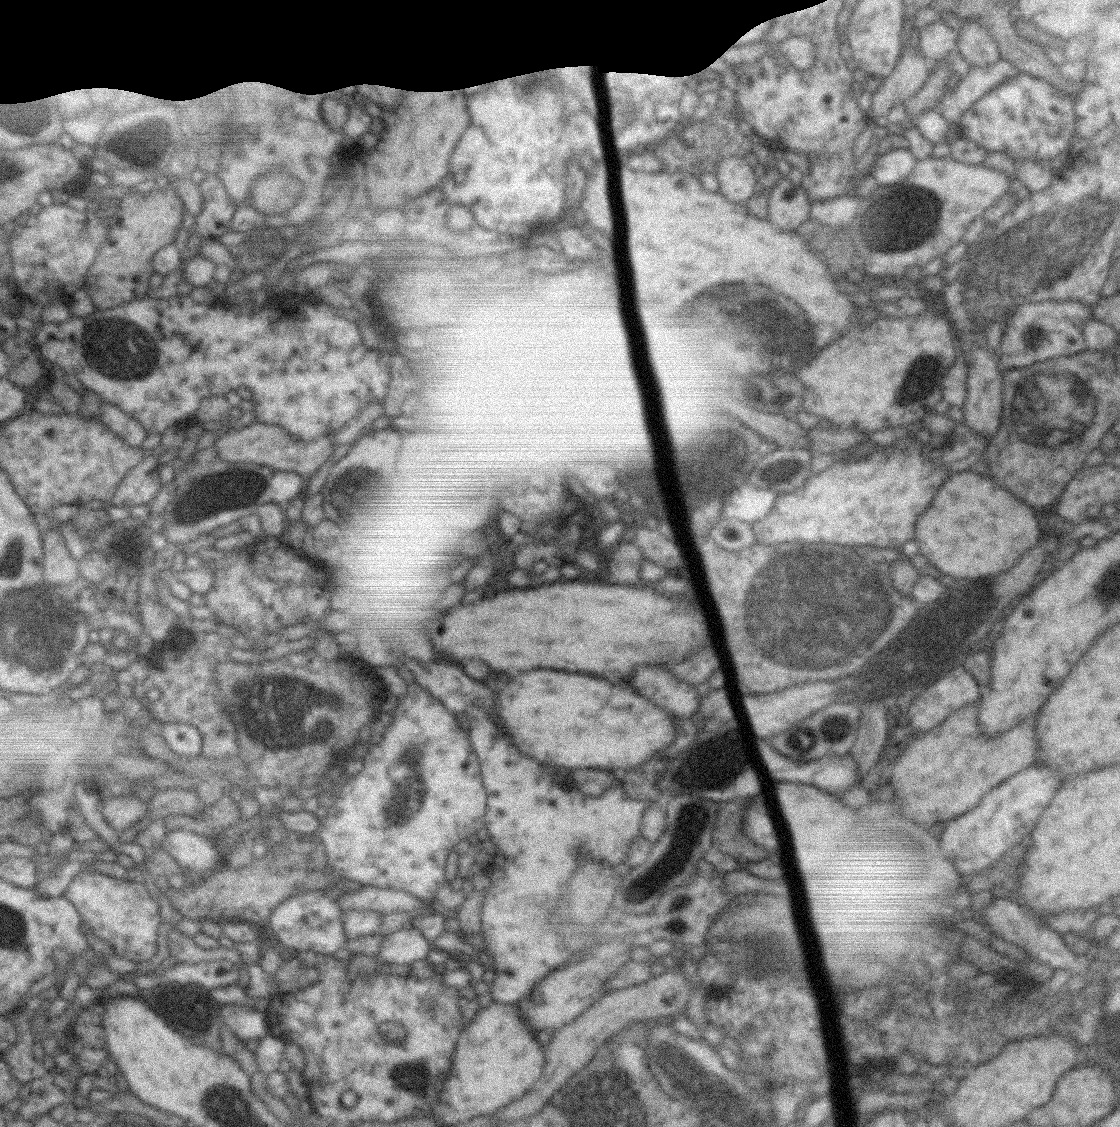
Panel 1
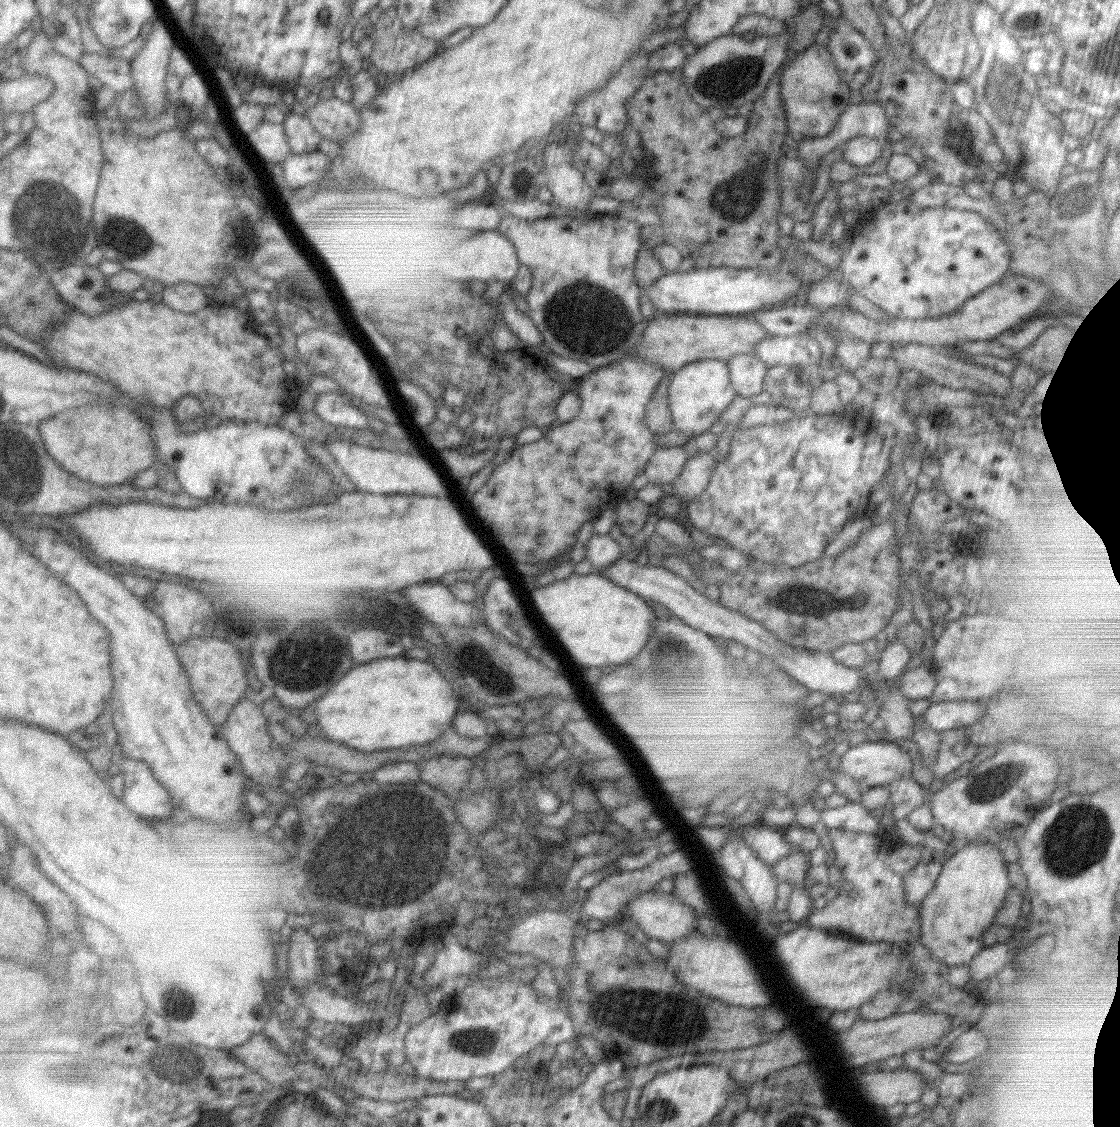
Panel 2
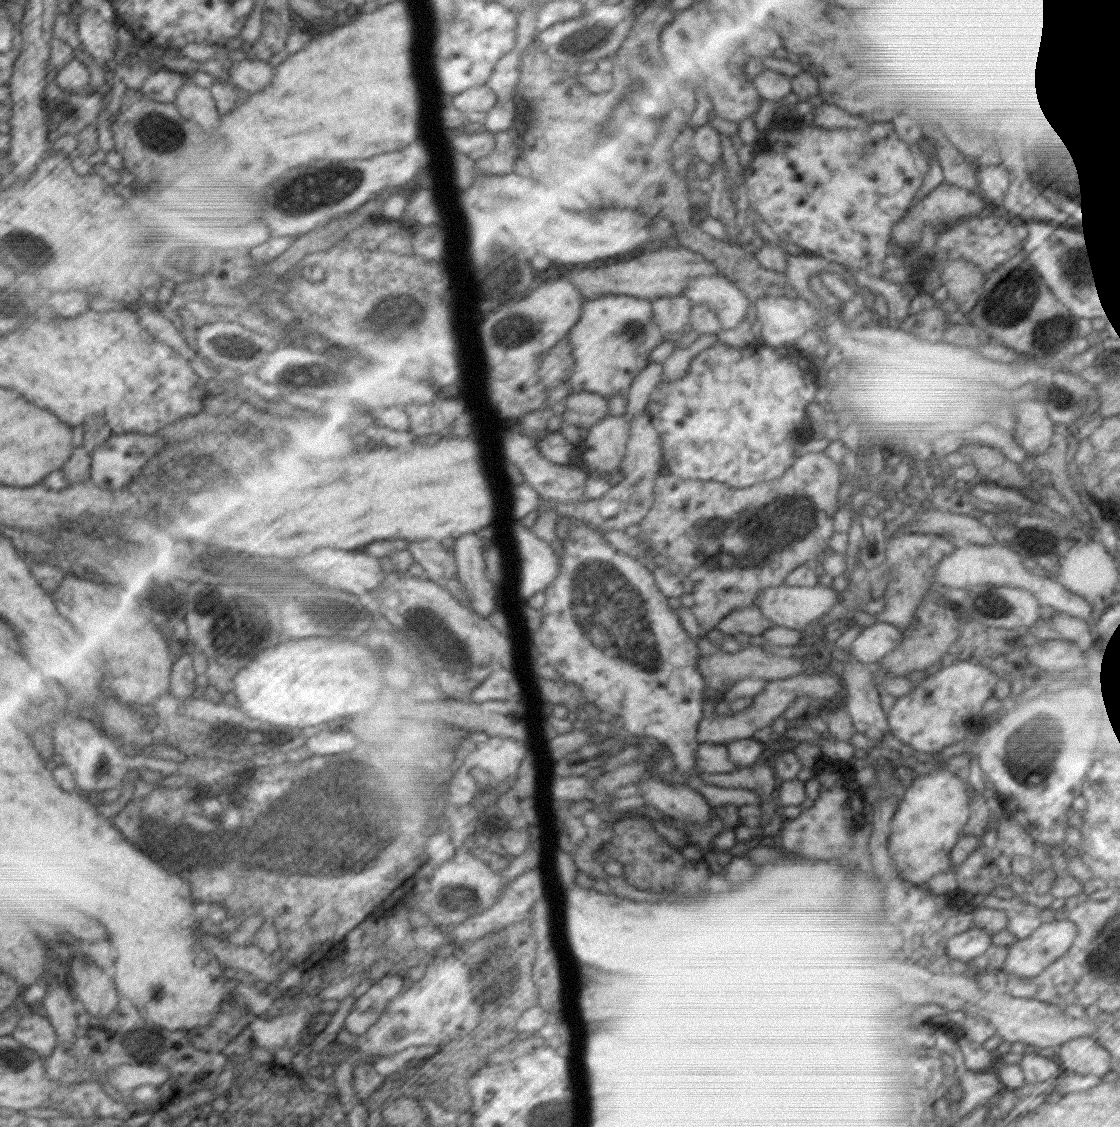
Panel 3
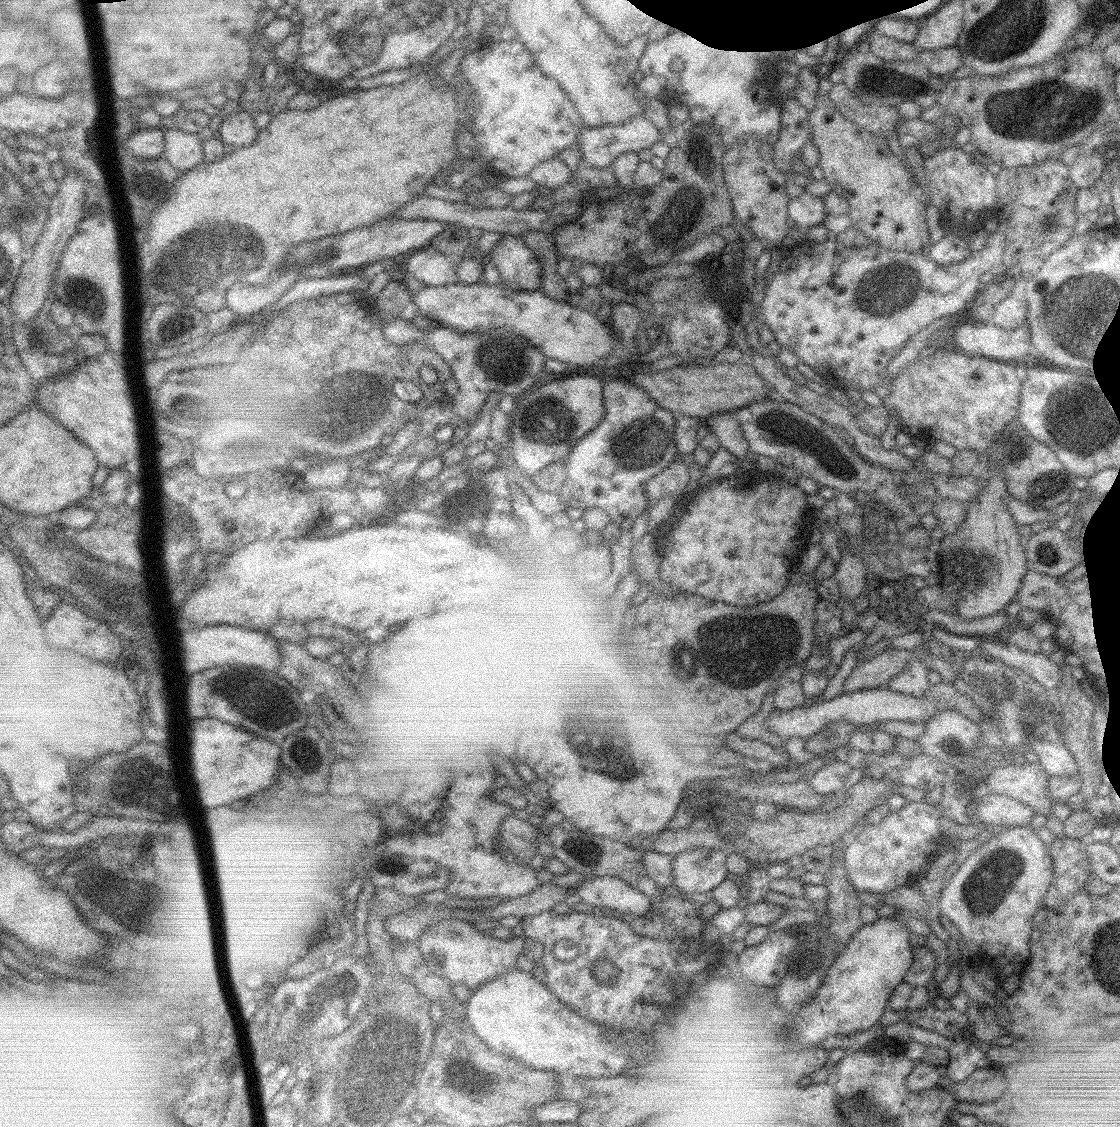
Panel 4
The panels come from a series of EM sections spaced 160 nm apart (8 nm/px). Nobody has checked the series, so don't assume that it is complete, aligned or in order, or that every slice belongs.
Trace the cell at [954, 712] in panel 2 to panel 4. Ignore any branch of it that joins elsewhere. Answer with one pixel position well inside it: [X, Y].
[827, 782]

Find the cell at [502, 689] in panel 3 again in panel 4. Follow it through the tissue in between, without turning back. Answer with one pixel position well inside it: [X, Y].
[383, 790]

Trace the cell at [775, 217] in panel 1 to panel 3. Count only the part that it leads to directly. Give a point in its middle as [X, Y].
[195, 104]

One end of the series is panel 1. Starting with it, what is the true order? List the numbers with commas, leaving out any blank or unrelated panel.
1, 4, 3, 2

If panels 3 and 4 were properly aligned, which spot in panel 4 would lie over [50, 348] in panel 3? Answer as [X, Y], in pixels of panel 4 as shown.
[79, 383]

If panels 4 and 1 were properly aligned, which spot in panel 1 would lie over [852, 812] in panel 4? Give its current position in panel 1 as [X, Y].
[151, 874]

